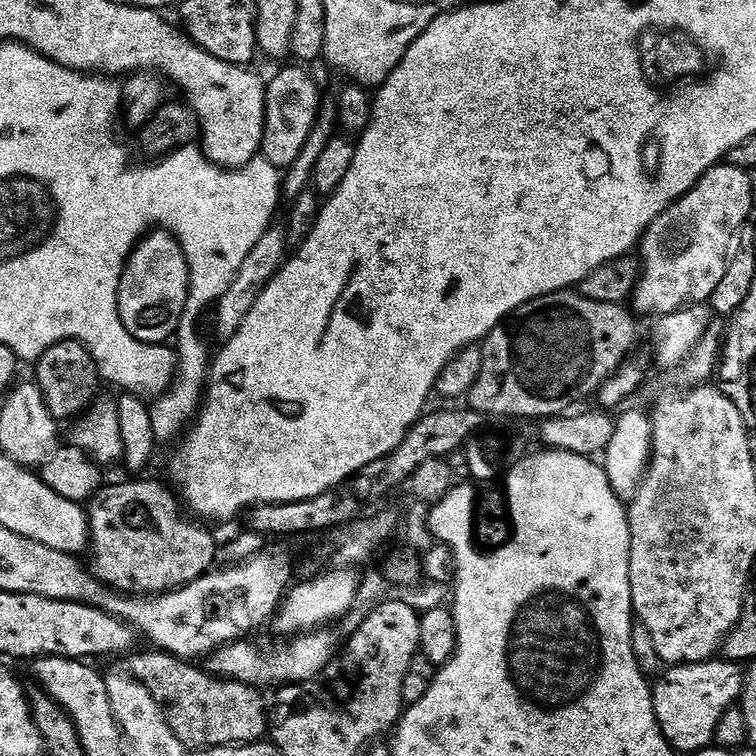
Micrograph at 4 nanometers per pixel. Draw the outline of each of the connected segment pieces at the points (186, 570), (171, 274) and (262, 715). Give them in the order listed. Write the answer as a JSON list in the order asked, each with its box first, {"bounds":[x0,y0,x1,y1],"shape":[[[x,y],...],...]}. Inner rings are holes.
[{"bounds":[86,478,218,597],"shape":[[[132,478],[129,484],[101,487],[92,497],[86,508],[91,528],[90,552],[96,555],[94,575],[101,584],[121,594],[153,597],[161,592],[185,588],[199,576],[213,571],[215,564],[212,563],[218,560],[218,543],[204,529],[207,527],[203,523],[186,515],[177,493],[171,487],[163,488],[156,480],[140,479],[144,478]]]},{"bounds":[118,230,188,344],"shape":[[[152,230],[132,250],[120,273],[118,310],[126,330],[147,344],[164,344],[177,335],[188,298],[188,263],[181,244],[167,230]]]},{"bounds":[127,650,270,748],"shape":[[[159,650],[148,651],[152,652],[137,651],[127,661],[127,671],[144,684],[146,690],[150,690],[154,702],[158,702],[158,706],[164,711],[164,721],[170,726],[170,730],[174,730],[174,734],[184,743],[185,748],[223,748],[238,744],[255,744],[265,739],[270,728],[270,708],[264,705],[264,700],[260,697],[263,696],[261,689],[237,680],[222,680],[203,667],[180,659],[179,656],[169,656],[167,652]]]}]

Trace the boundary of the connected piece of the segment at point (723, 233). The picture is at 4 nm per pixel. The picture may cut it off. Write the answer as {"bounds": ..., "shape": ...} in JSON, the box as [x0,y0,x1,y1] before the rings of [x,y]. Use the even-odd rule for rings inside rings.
{"bounds":[630,162,752,318],"shape":[[[721,162],[715,168],[711,168],[697,184],[689,190],[682,198],[678,198],[668,207],[661,216],[644,231],[644,235],[638,245],[638,259],[642,265],[640,270],[640,281],[636,283],[636,290],[632,293],[630,301],[631,307],[635,309],[641,317],[652,316],[651,318],[659,318],[661,316],[669,316],[672,312],[679,312],[680,309],[689,306],[700,306],[708,302],[714,290],[717,289],[719,283],[722,281],[722,276],[726,274],[730,253],[734,248],[734,241],[737,239],[737,233],[745,225],[749,223],[748,215],[752,212],[752,180],[747,171],[742,168],[735,168],[731,162]]]}

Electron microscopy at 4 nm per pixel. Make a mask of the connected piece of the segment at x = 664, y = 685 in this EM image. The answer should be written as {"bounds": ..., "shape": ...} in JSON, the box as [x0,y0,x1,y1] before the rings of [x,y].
{"bounds":[652,658,742,754],"shape":[[[713,658],[700,664],[678,664],[669,667],[667,671],[652,688],[658,726],[677,753],[698,754],[715,741],[718,718],[722,718],[722,714],[726,714],[726,710],[739,701],[742,687],[741,665],[723,658]]]}

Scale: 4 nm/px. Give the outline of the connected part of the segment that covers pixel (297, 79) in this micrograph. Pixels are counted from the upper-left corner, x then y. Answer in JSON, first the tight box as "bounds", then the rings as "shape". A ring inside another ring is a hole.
{"bounds":[260,64,320,170],"shape":[[[293,64],[280,71],[272,80],[269,79],[265,92],[264,132],[260,154],[267,158],[271,165],[286,170],[309,140],[309,134],[319,119],[320,92],[309,74]]]}

